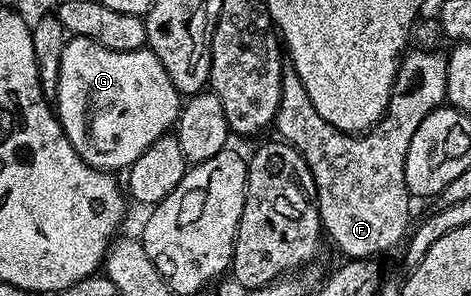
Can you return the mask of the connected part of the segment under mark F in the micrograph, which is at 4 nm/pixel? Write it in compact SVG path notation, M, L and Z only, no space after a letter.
M413 50L402 57L401 66L397 70L397 79L393 85L393 91L389 97L389 103L385 109L385 115L381 117L380 122L368 132L360 134L344 134L341 130L335 129L331 124L327 124L327 120L323 120L323 116L319 116L319 112L315 112L315 104L311 104L311 96L307 96L307 92L303 88L303 84L299 80L299 76L292 72L282 73L281 76L281 99L279 100L279 108L277 109L277 117L275 119L276 137L280 141L289 143L290 146L296 148L301 153L303 160L307 164L307 168L311 168L311 176L315 180L315 188L317 189L317 211L321 217L321 228L326 239L329 238L345 253L346 259L355 258L371 258L376 259L377 254L385 254L388 250L393 250L402 245L406 241L407 235L411 230L411 221L409 222L409 202L411 203L411 195L407 184L405 183L405 165L407 164L407 148L411 148L411 140L415 136L419 124L423 124L423 120L427 120L427 116L436 110L438 106L446 101L445 93L447 92L447 66L449 64L448 57L444 53L436 54L435 51L429 50Z

